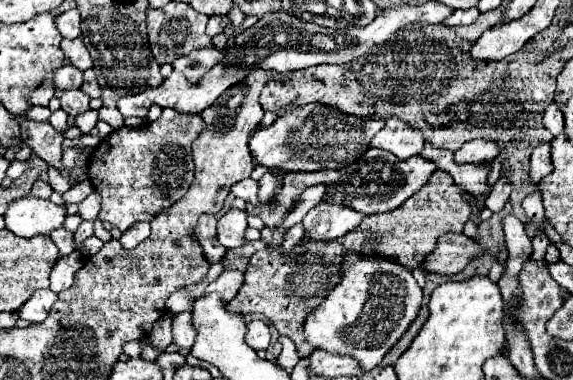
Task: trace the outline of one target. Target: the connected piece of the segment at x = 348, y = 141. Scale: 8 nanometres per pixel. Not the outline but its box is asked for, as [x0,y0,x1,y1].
[249,102,385,170]

